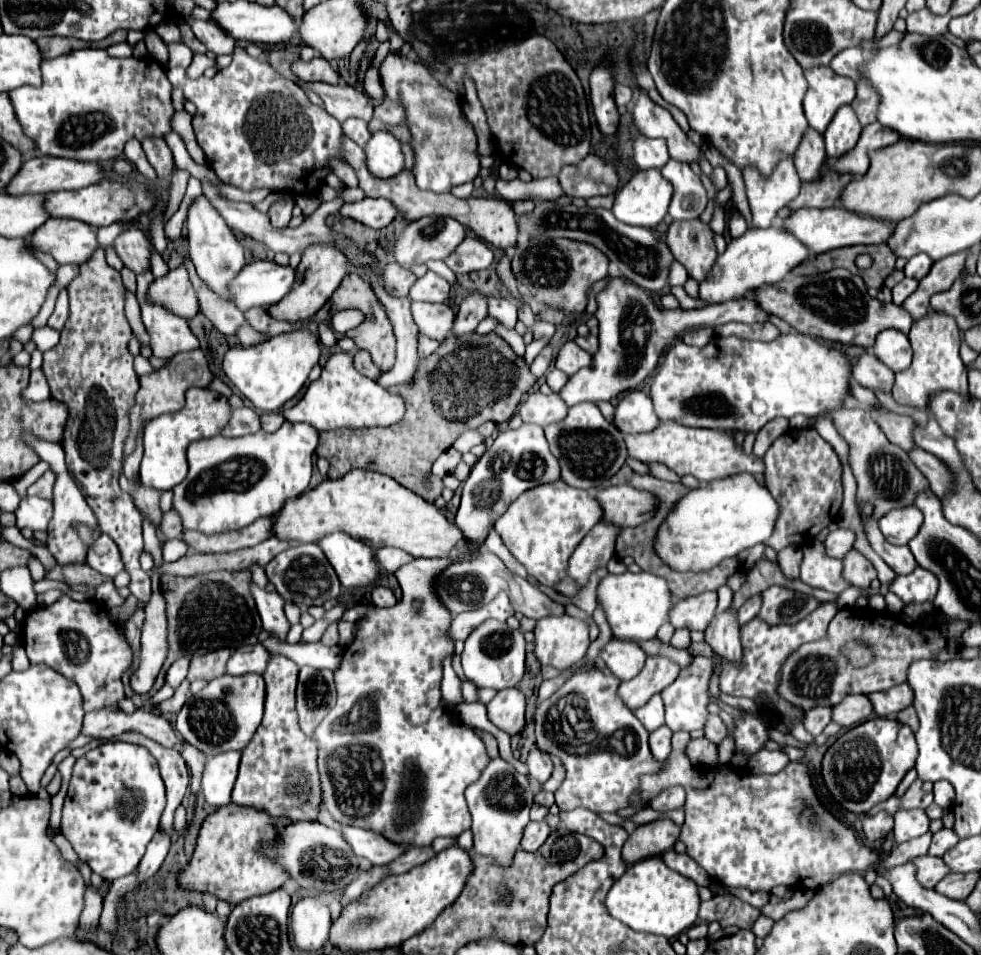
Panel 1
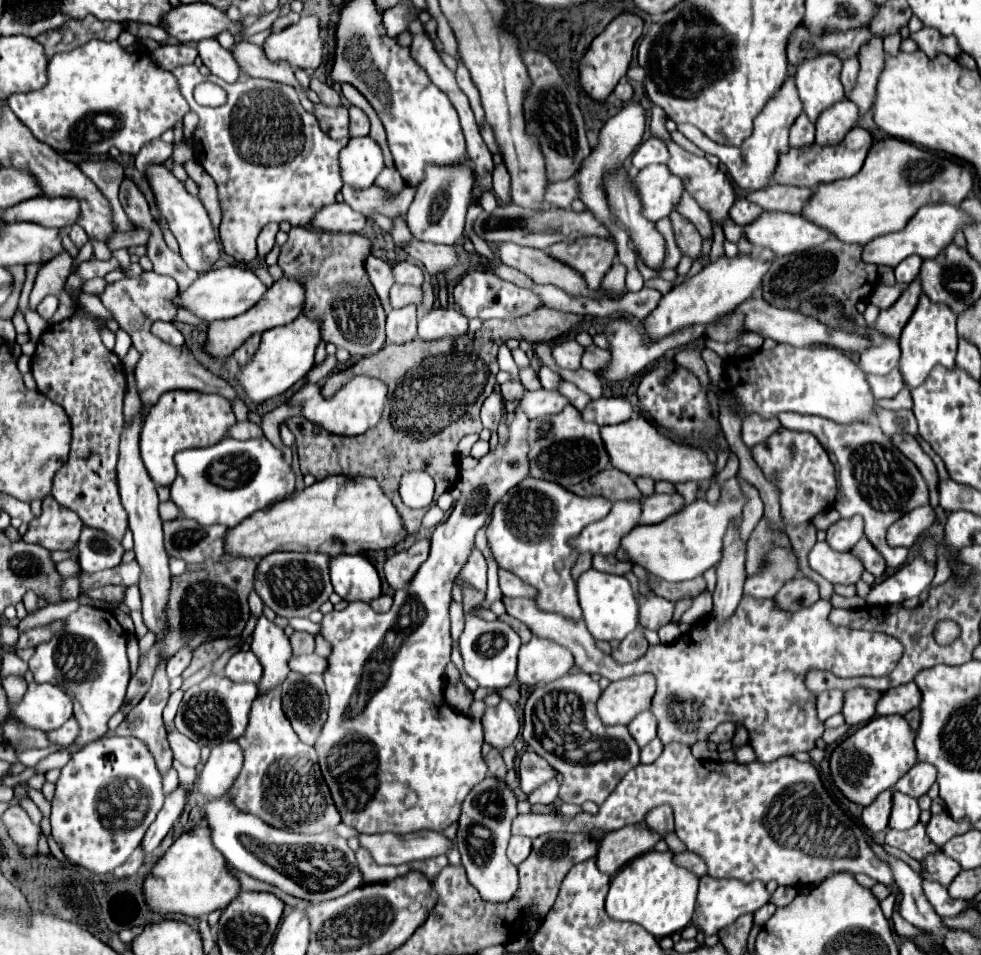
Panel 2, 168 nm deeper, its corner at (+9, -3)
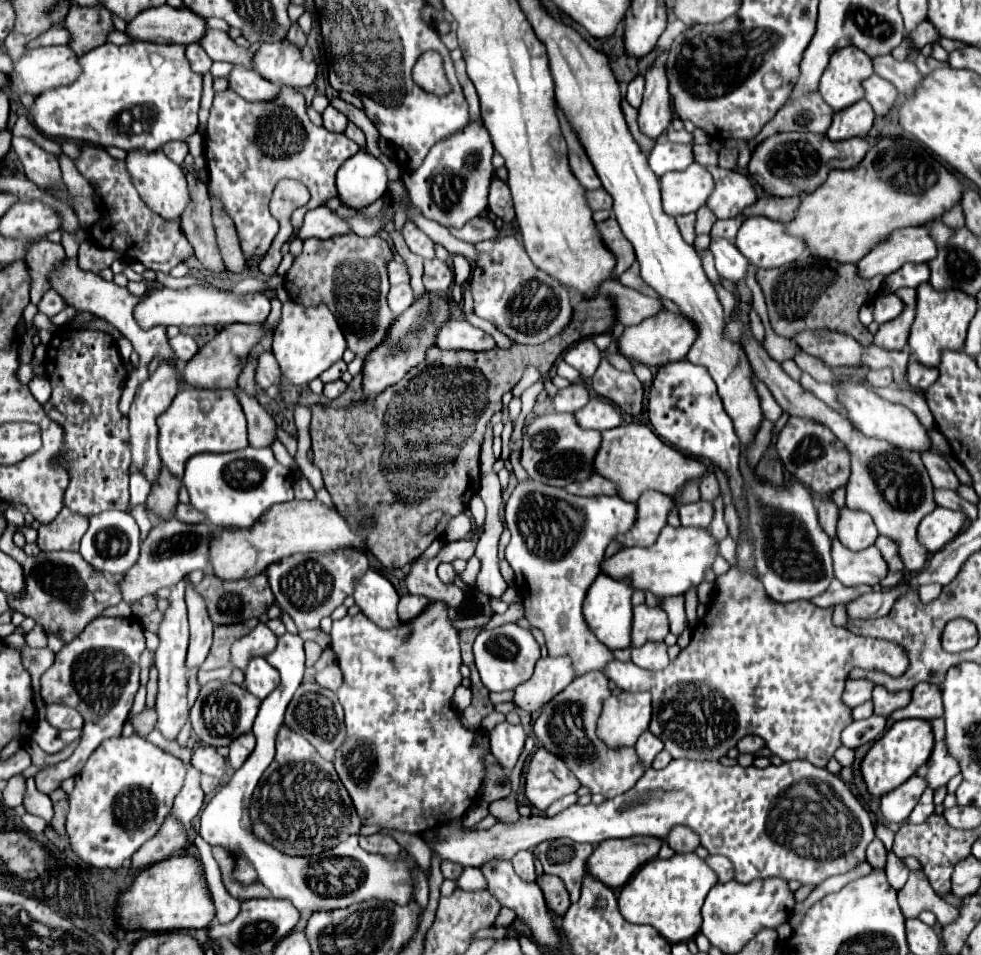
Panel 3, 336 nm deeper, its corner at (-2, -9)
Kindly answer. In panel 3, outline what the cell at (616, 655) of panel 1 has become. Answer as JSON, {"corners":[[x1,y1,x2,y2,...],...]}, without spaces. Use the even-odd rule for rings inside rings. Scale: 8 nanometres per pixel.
{"corners":[[647,642,639,648,631,648,631,662,645,670,663,670,669,664,665,642]]}

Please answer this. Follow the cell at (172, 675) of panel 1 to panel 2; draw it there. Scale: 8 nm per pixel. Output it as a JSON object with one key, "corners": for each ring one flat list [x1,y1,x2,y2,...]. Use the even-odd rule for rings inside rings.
{"corners":[[184,646,182,650,178,650,170,660,168,660,168,676,176,678,184,672,184,668,190,664,192,660,192,650,188,646]]}

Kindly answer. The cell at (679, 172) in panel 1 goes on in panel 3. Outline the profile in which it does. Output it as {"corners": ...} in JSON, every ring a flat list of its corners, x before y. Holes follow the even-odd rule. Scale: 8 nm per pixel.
{"corners":[[711,238,711,254,719,276,729,282,743,282,747,270,747,258,725,238]]}

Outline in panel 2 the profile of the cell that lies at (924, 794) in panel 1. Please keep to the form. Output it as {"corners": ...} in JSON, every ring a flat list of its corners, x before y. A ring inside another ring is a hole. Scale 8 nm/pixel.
{"corners":[[914,764,908,774,904,774,898,782,896,782,896,790,920,798,922,794,928,792,928,788,936,782,936,768,932,768,932,764]]}

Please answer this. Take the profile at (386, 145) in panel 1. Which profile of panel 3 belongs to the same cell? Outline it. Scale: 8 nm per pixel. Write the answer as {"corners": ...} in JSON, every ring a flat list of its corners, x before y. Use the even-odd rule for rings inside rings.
{"corners":[[359,150,337,172,337,190,343,206,361,208,387,192,387,168,373,154]]}

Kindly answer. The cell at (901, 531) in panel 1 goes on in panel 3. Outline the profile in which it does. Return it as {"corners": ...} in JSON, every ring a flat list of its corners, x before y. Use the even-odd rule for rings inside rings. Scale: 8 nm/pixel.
{"corners":[[937,506,931,514,927,514,917,530,919,544,925,546,931,554,941,550,949,540,953,540,965,524,965,514,949,508]]}

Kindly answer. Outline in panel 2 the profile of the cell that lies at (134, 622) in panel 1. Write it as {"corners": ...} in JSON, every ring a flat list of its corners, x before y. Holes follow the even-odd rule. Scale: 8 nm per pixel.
{"corners":[[250,558,232,560,232,564,220,564,220,560,210,560,208,568,172,576,172,592,170,592,170,602,168,602,170,630,162,644,154,644,152,650,144,658,140,658,138,672,130,678,130,684,128,684,126,700,122,706,124,714,128,714,150,688,156,664,176,654,176,648,190,646,194,650,208,640,224,638,224,636,234,638,242,634,250,618,248,596,254,590,254,570,256,570,256,562]]}

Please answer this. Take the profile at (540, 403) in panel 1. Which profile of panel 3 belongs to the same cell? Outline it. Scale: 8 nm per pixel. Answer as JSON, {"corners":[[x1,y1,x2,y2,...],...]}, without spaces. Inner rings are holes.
{"corners":[[581,382,579,384,569,384,567,388,559,390,551,400,555,412,577,412,587,402,589,402,589,394,587,394,587,390]]}

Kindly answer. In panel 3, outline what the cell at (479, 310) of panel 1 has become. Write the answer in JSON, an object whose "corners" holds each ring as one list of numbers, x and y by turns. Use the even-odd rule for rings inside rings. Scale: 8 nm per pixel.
{"corners":[[507,234,507,238,499,238,499,242,479,242,477,252,479,262,473,268,469,286,479,318,489,320,519,344,545,342,569,324,571,304,567,290,529,260,515,236]]}

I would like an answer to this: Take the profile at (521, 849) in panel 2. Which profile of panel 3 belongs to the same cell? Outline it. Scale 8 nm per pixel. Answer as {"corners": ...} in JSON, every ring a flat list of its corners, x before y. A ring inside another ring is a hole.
{"corners":[[531,850,517,852,511,862,513,862,513,866,515,866,515,872,517,872,523,880,529,880,529,882,535,880,535,862,533,862,533,852,531,852]]}

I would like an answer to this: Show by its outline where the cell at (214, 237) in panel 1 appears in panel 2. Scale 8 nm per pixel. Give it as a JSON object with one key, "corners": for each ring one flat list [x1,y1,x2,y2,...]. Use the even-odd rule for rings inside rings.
{"corners":[[150,164,146,168,146,182,150,184,150,190,154,194,160,214,164,216,170,232,174,234,174,238,180,244,180,254,182,254,184,262,196,272,212,270,216,260,220,258,220,242,218,242,218,236,212,228,212,222,204,210,202,202,196,196,192,196,184,188,184,184,164,164]]}

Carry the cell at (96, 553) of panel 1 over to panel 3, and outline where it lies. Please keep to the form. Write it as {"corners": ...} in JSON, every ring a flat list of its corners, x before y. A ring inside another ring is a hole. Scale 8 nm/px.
{"corners":[[109,510,91,518,89,530,81,538,81,556,103,574,125,574,139,558,139,526,129,512]]}

